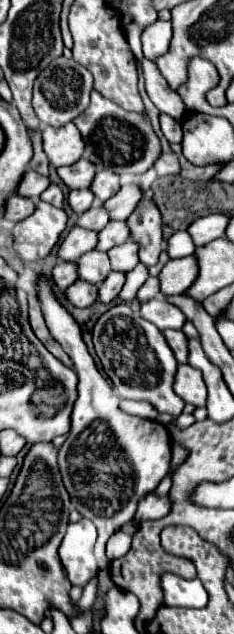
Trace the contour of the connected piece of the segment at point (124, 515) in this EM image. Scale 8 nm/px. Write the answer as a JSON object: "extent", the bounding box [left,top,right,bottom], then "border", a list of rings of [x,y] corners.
{"extent":[38,277,172,571],"border":[[[48,277],[38,279],[38,301],[52,337],[72,357],[78,375],[78,399],[70,417],[70,433],[58,451],[58,467],[64,487],[78,513],[98,529],[96,559],[102,571],[110,561],[104,555],[106,541],[128,521],[134,519],[138,501],[154,491],[170,467],[172,439],[166,425],[142,417],[132,417],[118,407],[118,395],[96,369],[92,355],[82,341],[82,331],[70,311],[52,293]]]}

